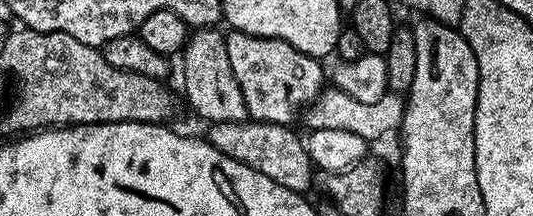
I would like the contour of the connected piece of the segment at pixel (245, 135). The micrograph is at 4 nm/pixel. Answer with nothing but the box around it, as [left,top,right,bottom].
[206,119,314,194]

